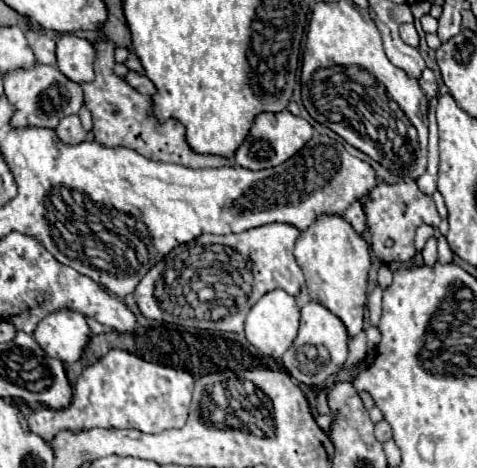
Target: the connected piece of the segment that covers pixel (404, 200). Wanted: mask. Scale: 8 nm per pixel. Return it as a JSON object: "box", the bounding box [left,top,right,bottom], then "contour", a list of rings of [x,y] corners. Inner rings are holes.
{"box":[363,180,441,264],"contour":[[[415,180],[397,182],[397,184],[387,184],[387,182],[377,184],[373,188],[373,192],[363,200],[363,210],[365,210],[367,226],[369,226],[369,232],[371,232],[373,256],[383,264],[411,262],[417,254],[417,250],[413,246],[415,230],[421,224],[439,226],[439,222],[441,222],[433,198],[423,194],[417,188]]]}

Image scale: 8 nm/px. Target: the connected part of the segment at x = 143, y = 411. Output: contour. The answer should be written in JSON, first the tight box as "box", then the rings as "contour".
{"box":[29,350,193,442],"contour":[[[111,350],[107,356],[97,360],[95,364],[87,366],[83,374],[75,382],[73,390],[73,400],[67,408],[53,410],[53,408],[37,408],[29,416],[29,428],[45,438],[47,442],[59,432],[59,430],[89,430],[95,426],[101,428],[137,428],[147,434],[157,434],[169,428],[183,428],[187,422],[187,412],[191,404],[191,394],[193,394],[193,376],[185,370],[175,370],[169,366],[153,364],[147,362],[135,354],[129,354],[125,350]]]}

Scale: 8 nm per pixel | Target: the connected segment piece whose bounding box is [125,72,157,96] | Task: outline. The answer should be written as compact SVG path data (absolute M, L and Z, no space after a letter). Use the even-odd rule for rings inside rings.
M129 72L129 74L125 76L125 80L127 80L135 90L139 90L141 94L147 94L147 96L155 96L155 94L157 94L155 84L153 84L147 76L139 76L137 72Z

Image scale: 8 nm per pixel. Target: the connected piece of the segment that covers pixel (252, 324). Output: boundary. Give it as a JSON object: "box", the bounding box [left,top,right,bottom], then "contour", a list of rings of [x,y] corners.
{"box":[245,290,299,358],"contour":[[[271,290],[263,294],[263,298],[251,308],[245,320],[245,334],[247,340],[265,356],[281,358],[283,352],[293,344],[299,328],[299,306],[293,296],[289,296],[285,290]]]}

